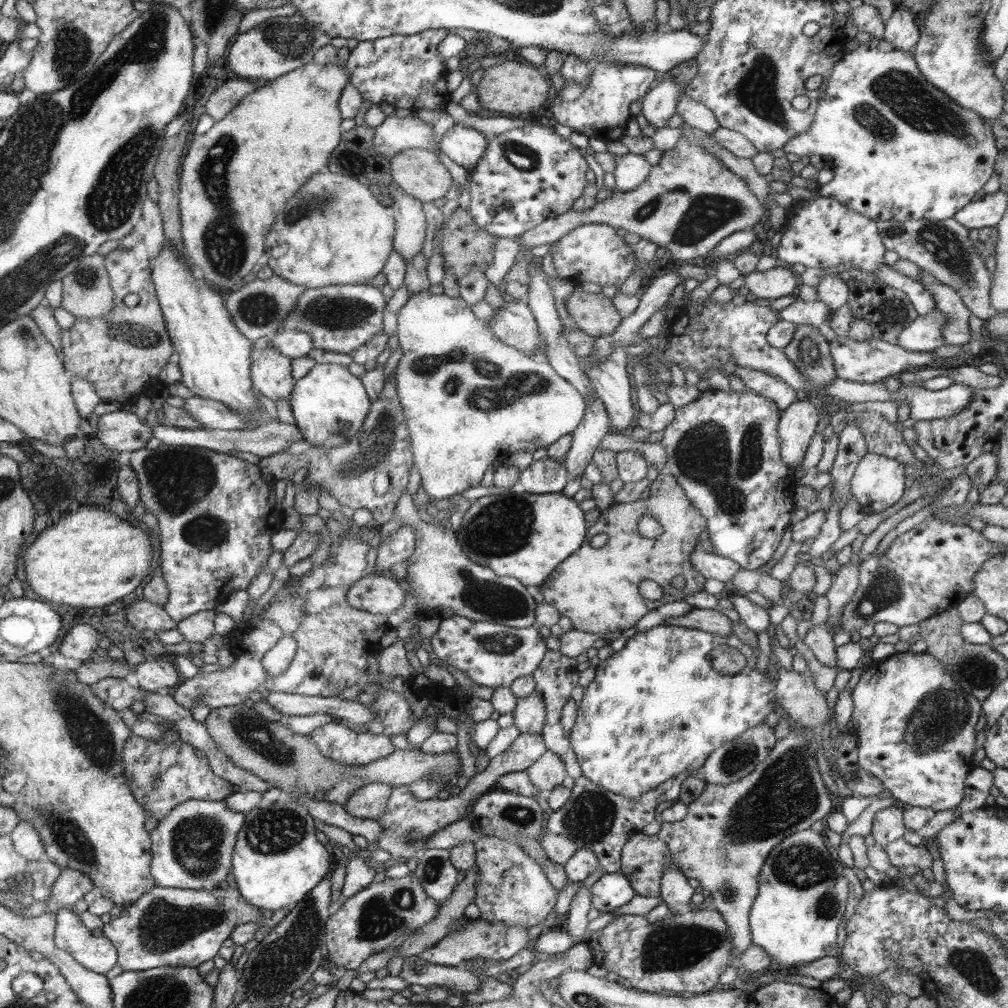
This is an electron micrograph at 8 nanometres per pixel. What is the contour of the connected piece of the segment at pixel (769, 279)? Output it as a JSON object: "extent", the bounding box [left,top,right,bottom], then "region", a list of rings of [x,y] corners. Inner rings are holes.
{"extent":[737,265,798,299],"region":[[[778,265],[766,271],[742,275],[737,284],[744,285],[758,298],[776,299],[790,296],[798,286],[798,274],[789,266]]]}

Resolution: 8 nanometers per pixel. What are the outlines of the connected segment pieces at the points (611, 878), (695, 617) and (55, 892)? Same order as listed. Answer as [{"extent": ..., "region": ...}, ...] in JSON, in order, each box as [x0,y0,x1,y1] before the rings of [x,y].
[{"extent":[591,872,636,913],"region":[[[620,872],[604,873],[591,888],[593,908],[600,913],[612,913],[634,899],[636,892]]]},{"extent":[663,608,733,637],"region":[[[693,608],[683,615],[667,618],[663,624],[686,628],[694,627],[723,637],[733,633],[730,618],[716,609]]]},{"extent":[46,869,94,913],"region":[[[67,869],[60,873],[50,890],[46,903],[46,913],[58,913],[62,907],[74,906],[85,894],[94,888],[94,880],[78,873],[78,870]]]}]

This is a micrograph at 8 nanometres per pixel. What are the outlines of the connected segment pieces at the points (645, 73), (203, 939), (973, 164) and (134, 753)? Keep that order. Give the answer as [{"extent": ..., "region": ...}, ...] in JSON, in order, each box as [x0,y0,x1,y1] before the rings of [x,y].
[{"extent":[552,62,659,143],"region":[[[590,62],[593,73],[587,86],[580,86],[573,80],[565,80],[562,91],[552,102],[552,112],[558,123],[569,126],[573,131],[588,138],[599,138],[605,143],[620,140],[624,136],[631,118],[630,104],[650,90],[650,85],[659,75],[645,66],[635,64],[611,64],[611,62]]]},{"extent":[102,887,262,971],"region":[[[154,887],[116,920],[106,922],[102,934],[116,947],[117,964],[124,971],[165,966],[197,967],[218,956],[230,932],[242,924],[258,923],[262,914],[237,889],[185,890]]]},{"extent":[784,38,999,222],"region":[[[873,38],[869,42],[860,44],[850,53],[844,52],[841,61],[834,66],[832,74],[827,82],[826,90],[817,104],[814,120],[810,130],[790,139],[784,146],[784,152],[797,155],[818,155],[824,157],[827,166],[834,171],[834,178],[827,184],[818,188],[818,194],[826,198],[833,198],[845,204],[848,208],[855,210],[878,221],[904,222],[908,220],[946,220],[964,208],[969,202],[976,198],[976,194],[984,188],[988,179],[994,173],[994,164],[999,149],[996,147],[996,138],[992,133],[992,125],[973,110],[964,108],[955,103],[946,93],[937,89],[926,80],[915,63],[913,53],[905,50],[896,50],[892,44],[883,38]]]},{"extent":[122,735,232,821],"region":[[[133,735],[125,742],[122,758],[125,777],[133,789],[133,794],[158,821],[190,799],[224,801],[232,792],[232,783],[226,782],[212,769],[204,751],[180,739],[171,745],[164,745],[163,742]]]}]

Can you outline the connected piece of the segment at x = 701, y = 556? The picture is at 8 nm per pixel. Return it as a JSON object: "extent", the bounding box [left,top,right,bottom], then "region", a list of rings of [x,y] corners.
{"extent":[690,548,740,582],"region":[[[698,548],[690,555],[690,562],[706,579],[713,578],[722,582],[730,580],[740,569],[733,560]]]}

